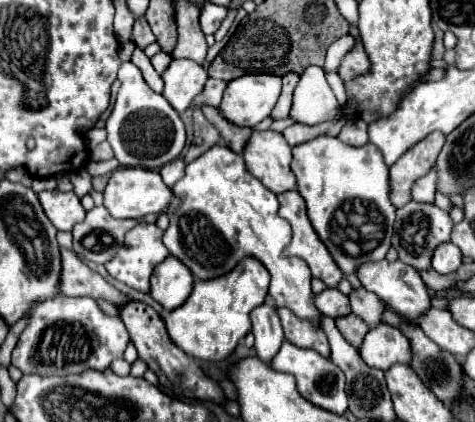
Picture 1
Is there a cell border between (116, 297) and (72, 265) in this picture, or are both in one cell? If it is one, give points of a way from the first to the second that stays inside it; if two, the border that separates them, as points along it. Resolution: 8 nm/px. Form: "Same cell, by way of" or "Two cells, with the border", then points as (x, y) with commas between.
Same cell, by way of (94, 281)

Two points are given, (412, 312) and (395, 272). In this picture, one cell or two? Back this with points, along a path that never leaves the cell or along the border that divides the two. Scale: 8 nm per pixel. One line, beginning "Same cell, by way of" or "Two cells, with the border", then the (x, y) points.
Same cell, by way of (403, 304)

